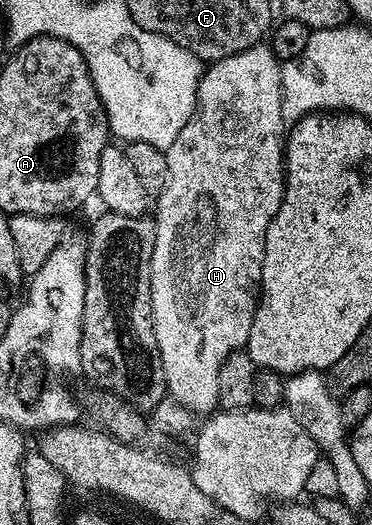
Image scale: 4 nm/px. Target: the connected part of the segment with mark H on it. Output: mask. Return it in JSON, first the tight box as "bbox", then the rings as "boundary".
{"bbox":[151,43,285,415],"boundary":[[[260,43],[249,47],[245,51],[241,51],[237,55],[229,55],[220,61],[210,62],[204,68],[203,78],[199,80],[199,104],[195,114],[189,119],[189,123],[185,123],[185,127],[181,127],[181,131],[177,135],[177,139],[173,139],[173,143],[165,150],[167,162],[169,163],[169,179],[167,186],[163,192],[158,194],[157,201],[159,206],[156,207],[155,213],[153,209],[153,220],[155,223],[155,246],[153,247],[153,259],[151,260],[151,306],[153,307],[153,323],[155,324],[155,334],[157,335],[157,347],[161,355],[161,363],[163,364],[163,378],[167,384],[167,393],[170,400],[175,401],[178,405],[183,406],[188,413],[192,415],[210,415],[216,412],[219,405],[218,395],[218,375],[222,369],[222,365],[226,363],[232,353],[238,353],[244,348],[249,339],[249,327],[253,327],[253,319],[255,318],[255,309],[259,305],[259,295],[263,284],[263,256],[265,255],[265,231],[269,231],[269,223],[273,219],[273,215],[277,215],[277,211],[281,207],[281,199],[283,198],[283,190],[285,188],[285,118],[283,115],[283,70],[281,62],[275,57],[270,44]]]}

